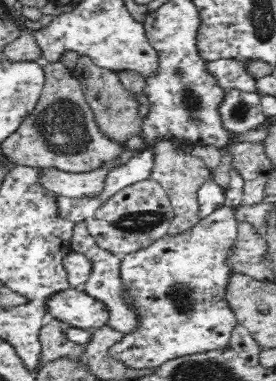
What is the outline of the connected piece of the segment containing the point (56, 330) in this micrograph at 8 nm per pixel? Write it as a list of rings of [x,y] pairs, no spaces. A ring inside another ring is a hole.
[[[52,317],[44,327],[42,327],[42,363],[46,363],[55,357],[65,355],[81,357],[85,347],[74,343],[68,337],[70,330],[74,329],[66,321],[61,321],[58,317]]]

